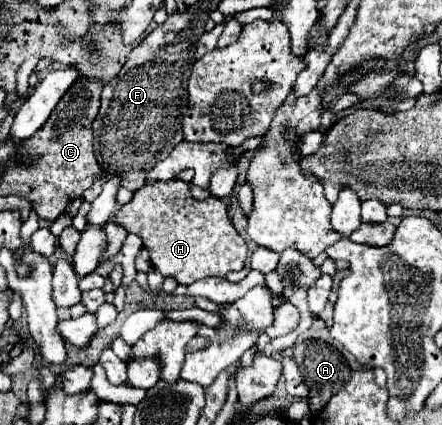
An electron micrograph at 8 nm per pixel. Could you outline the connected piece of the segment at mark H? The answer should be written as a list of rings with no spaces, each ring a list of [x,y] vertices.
[[[182,180],[146,184],[132,194],[130,202],[118,208],[114,222],[128,232],[142,236],[156,270],[162,276],[176,278],[180,284],[192,284],[208,276],[226,276],[230,270],[242,270],[248,248],[228,218],[228,206],[216,196],[186,204],[190,196],[190,186]]]

